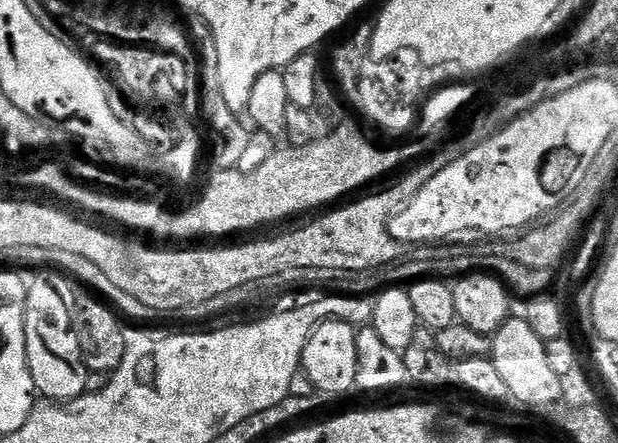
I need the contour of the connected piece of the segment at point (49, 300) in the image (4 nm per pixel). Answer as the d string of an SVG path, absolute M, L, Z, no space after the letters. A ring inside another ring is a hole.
M57 275L52 281L31 281L27 287L25 307L25 351L36 394L49 401L73 401L87 392L87 364L83 361L81 343L75 334L73 309L59 293L67 293L72 282Z

